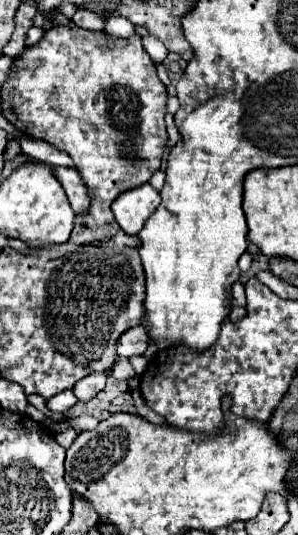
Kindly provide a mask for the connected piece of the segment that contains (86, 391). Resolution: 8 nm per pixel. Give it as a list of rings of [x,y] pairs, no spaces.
[[[90,373],[88,377],[80,379],[76,385],[74,385],[74,395],[80,399],[80,401],[88,401],[90,397],[94,397],[98,391],[104,389],[106,385],[106,379],[108,375],[106,373]]]

